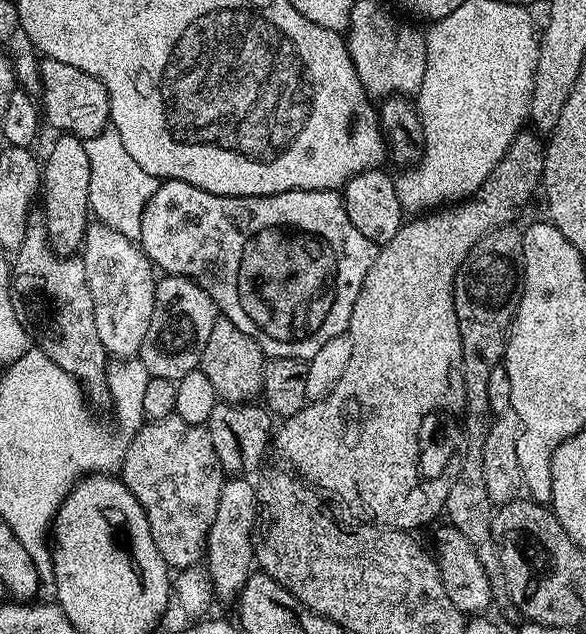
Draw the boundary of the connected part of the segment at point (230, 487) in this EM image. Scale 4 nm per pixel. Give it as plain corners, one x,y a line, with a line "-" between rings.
244,476
229,477
222,484
222,496
218,496
218,512
214,512
214,524
210,524
206,551
206,569
212,581
212,593
219,601
221,598
222,601
231,603
253,574
252,532
255,529
255,485

